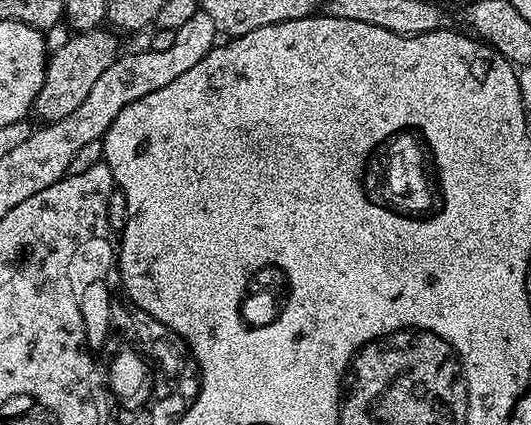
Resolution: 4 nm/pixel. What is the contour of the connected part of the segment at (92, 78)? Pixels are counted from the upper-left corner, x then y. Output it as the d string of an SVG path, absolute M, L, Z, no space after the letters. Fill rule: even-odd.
M105 27L89 29L86 33L74 32L70 41L59 51L48 54L43 87L39 87L39 95L33 100L32 108L34 114L38 113L42 117L42 122L58 121L71 115L71 111L75 111L75 107L87 99L87 94L91 87L95 87L99 75L103 75L103 71L107 71L107 67L111 67L111 63L117 60L118 34L110 32Z

